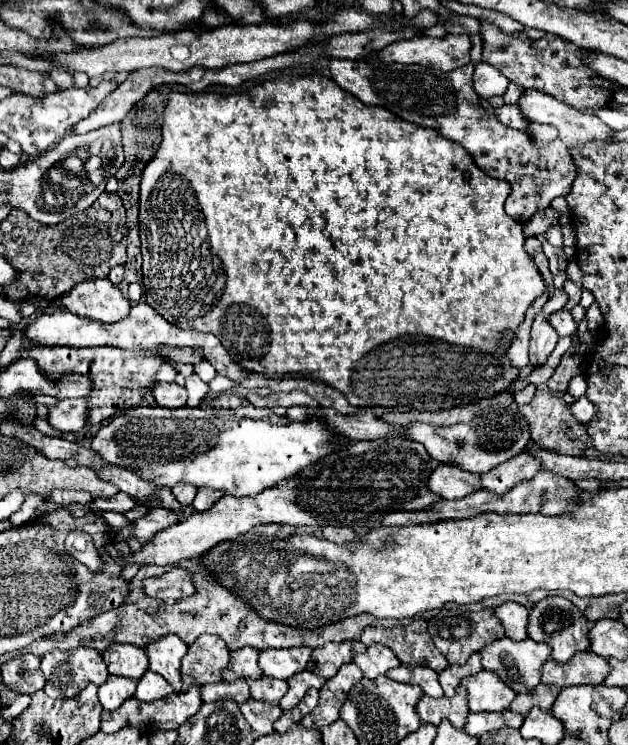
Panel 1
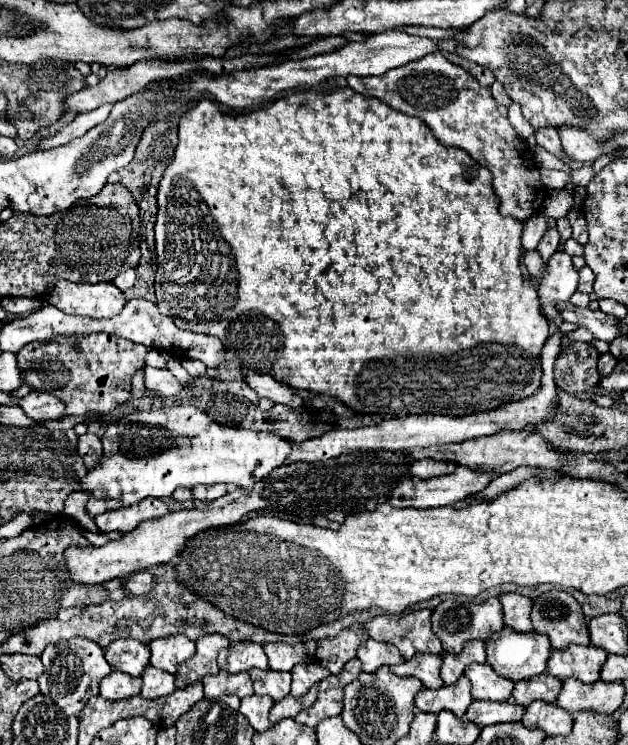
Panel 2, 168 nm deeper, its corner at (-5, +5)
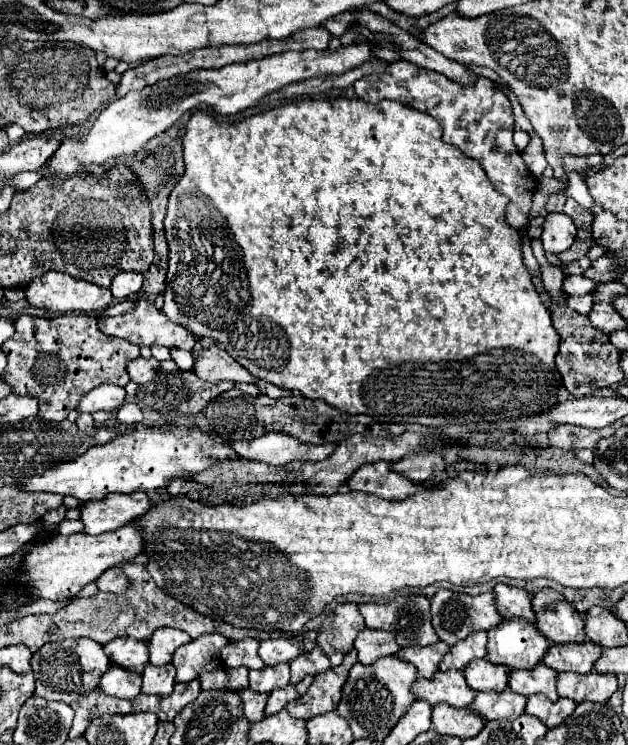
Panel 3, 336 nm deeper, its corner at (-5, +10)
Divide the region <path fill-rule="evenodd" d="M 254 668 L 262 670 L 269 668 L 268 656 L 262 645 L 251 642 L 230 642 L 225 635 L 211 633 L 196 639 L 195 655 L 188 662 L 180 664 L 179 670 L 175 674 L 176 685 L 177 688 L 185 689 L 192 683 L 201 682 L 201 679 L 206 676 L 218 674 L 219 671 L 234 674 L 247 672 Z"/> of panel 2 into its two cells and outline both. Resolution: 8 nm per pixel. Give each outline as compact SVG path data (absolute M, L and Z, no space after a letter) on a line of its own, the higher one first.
M211 633L202 635L196 639L195 655L180 664L179 670L175 674L177 688L185 689L188 685L201 682L201 679L218 674L217 658L219 651L230 646L230 641L225 635Z
M230 642L230 646L219 651L217 664L221 671L233 674L269 668L263 646L251 642Z

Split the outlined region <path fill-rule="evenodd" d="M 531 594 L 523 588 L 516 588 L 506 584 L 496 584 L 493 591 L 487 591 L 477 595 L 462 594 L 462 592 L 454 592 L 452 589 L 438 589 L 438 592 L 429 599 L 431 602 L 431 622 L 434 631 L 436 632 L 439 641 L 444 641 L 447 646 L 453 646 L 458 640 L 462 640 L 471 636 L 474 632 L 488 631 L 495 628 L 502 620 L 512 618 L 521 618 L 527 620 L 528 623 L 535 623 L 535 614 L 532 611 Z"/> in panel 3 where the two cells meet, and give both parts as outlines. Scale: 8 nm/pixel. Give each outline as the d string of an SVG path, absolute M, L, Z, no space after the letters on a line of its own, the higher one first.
M502 583L496 584L493 591L496 596L495 604L502 619L521 618L528 623L535 623L529 591Z
M438 589L438 592L429 599L431 602L431 622L434 631L436 632L439 641L444 641L447 646L453 646L458 640L462 640L468 636L471 636L474 632L488 631L488 629L495 628L496 625L502 622L502 618L498 613L497 606L495 604L495 592L487 591L477 595L462 594L462 592L454 592L452 589Z

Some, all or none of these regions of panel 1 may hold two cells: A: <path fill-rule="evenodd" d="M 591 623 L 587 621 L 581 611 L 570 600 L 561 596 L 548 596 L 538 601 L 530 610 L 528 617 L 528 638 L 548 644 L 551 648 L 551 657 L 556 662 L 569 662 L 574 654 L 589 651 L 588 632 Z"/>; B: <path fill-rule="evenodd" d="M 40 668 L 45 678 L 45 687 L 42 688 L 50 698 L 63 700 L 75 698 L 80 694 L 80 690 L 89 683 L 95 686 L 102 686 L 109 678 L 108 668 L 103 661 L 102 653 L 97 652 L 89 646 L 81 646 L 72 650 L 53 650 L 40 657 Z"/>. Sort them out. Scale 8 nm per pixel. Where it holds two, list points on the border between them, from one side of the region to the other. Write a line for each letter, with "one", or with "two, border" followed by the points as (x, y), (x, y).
A: one
B: one

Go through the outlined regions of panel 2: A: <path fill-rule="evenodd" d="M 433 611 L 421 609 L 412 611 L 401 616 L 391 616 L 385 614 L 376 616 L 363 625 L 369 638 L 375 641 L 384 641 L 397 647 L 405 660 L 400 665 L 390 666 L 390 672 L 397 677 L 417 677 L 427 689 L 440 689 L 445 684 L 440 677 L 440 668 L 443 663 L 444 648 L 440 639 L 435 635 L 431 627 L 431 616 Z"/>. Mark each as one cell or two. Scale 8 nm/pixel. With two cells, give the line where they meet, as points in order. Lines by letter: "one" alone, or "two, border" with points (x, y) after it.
A: two, border (442, 656), (428, 652), (417, 652), (405, 660)

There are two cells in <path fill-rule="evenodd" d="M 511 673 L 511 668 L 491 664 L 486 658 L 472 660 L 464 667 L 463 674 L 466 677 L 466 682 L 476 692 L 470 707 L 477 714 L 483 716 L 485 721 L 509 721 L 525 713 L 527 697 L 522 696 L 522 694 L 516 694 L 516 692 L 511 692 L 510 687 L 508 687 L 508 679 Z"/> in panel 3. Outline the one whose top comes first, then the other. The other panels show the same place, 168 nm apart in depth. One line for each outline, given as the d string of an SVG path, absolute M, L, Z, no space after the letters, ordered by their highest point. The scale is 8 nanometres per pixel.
M486 658L472 660L463 669L468 686L475 692L503 692L511 673L511 668L491 664Z
M506 687L503 692L476 692L470 707L485 721L512 720L525 713L527 697L511 692Z

